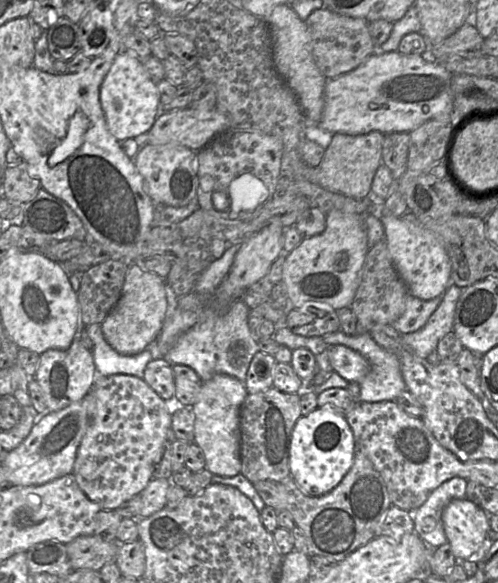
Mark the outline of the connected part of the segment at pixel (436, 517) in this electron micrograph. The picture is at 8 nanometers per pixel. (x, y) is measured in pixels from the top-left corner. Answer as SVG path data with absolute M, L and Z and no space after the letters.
M453 477L429 495L427 501L414 511L414 532L431 548L437 548L447 542L442 522L445 507L455 499L466 498L467 480Z

